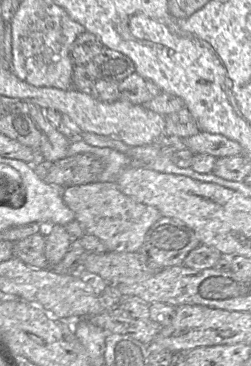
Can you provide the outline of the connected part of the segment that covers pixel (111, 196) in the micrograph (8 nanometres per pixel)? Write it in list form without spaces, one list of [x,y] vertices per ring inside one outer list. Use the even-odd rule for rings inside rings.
[[[96,182],[67,187],[62,199],[75,214],[85,234],[98,238],[111,253],[138,252],[150,227],[162,214],[155,207],[138,203],[124,195],[115,182]]]

